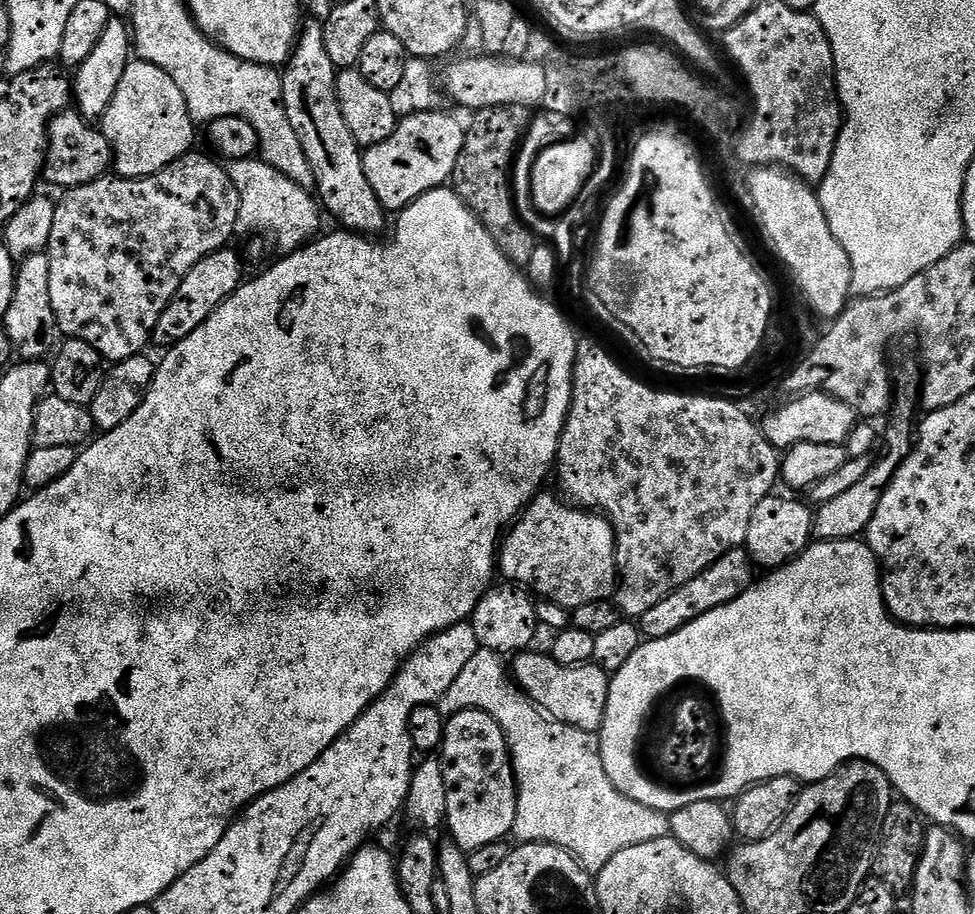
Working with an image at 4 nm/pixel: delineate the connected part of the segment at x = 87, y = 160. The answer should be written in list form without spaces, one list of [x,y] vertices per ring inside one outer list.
[[[65,110],[53,116],[48,124],[48,150],[44,153],[42,176],[45,181],[49,180],[59,190],[86,186],[109,175],[113,164],[110,142],[93,121],[75,110]]]

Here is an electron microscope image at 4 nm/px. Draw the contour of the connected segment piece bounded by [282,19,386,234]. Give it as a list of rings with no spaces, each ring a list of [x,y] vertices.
[[[305,19],[302,31],[296,37],[296,46],[288,57],[286,67],[282,72],[284,85],[282,86],[282,98],[286,118],[290,118],[290,126],[294,126],[294,134],[298,134],[298,142],[302,142],[302,150],[308,159],[308,165],[312,168],[312,179],[315,191],[318,193],[319,203],[323,211],[328,212],[337,220],[341,229],[357,234],[380,234],[384,228],[384,216],[386,210],[378,202],[370,182],[366,182],[366,170],[364,169],[364,152],[360,144],[350,134],[346,127],[346,118],[342,118],[342,110],[338,106],[338,94],[336,93],[337,68],[330,57],[326,55],[326,41],[322,38],[323,23],[319,19]]]

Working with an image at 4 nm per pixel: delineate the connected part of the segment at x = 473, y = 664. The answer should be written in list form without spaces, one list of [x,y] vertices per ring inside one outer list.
[[[479,648],[474,654],[474,658],[470,658],[469,664],[458,673],[458,678],[451,684],[450,690],[446,690],[446,694],[442,694],[438,707],[440,713],[442,713],[445,718],[458,714],[463,708],[482,710],[486,714],[490,714],[490,718],[494,718],[494,722],[498,722],[498,726],[502,726],[502,734],[508,743],[508,753],[512,756],[512,769],[516,775],[516,817],[514,818],[511,835],[513,837],[517,836],[517,841],[525,844],[553,844],[554,846],[558,846],[562,850],[569,852],[587,872],[593,874],[601,872],[606,866],[606,862],[610,862],[610,858],[614,858],[614,854],[618,854],[630,846],[640,846],[642,842],[652,842],[658,838],[666,838],[669,836],[671,833],[669,813],[659,812],[650,806],[642,806],[642,802],[634,802],[634,798],[626,798],[626,794],[622,794],[612,785],[610,778],[606,774],[606,766],[602,766],[599,735],[595,732],[578,730],[574,726],[558,722],[553,716],[549,716],[547,712],[542,711],[540,707],[516,685],[515,680],[513,680],[510,675],[509,665],[506,663],[506,660],[504,664],[504,660],[505,657],[501,655],[501,653]]]

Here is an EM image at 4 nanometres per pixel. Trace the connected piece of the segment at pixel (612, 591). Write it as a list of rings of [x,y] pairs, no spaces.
[[[548,490],[541,491],[532,499],[520,513],[518,519],[507,529],[506,535],[501,539],[498,549],[498,572],[505,581],[519,584],[531,590],[537,597],[558,602],[558,606],[566,609],[574,609],[578,606],[586,606],[586,602],[598,602],[599,600],[612,600],[616,594],[618,577],[616,574],[616,531],[612,528],[612,521],[607,516],[596,510],[585,510],[579,506],[573,506],[563,499],[555,500]]]

